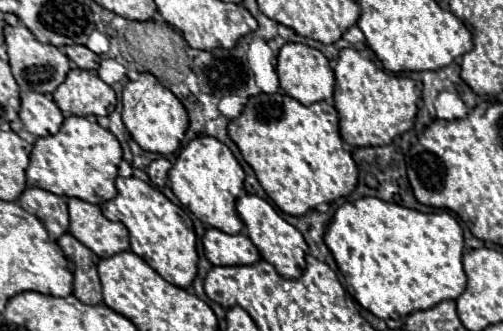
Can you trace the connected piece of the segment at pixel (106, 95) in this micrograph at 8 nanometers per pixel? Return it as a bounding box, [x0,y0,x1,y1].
[53,69,115,115]

